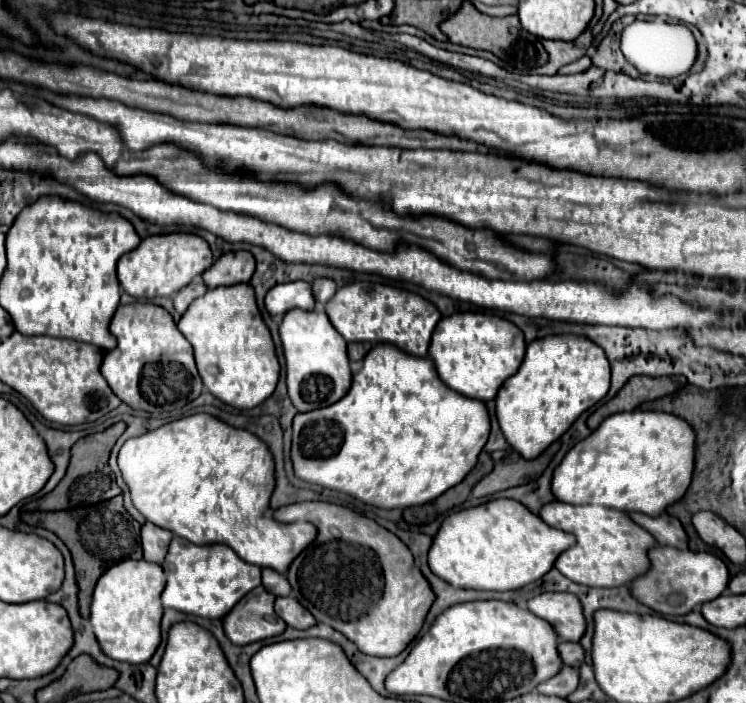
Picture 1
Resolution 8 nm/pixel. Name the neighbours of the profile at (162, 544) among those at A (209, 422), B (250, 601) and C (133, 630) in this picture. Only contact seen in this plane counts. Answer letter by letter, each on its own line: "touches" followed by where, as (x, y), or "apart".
A: touches (161, 527)
B: apart
C: touches (151, 561)

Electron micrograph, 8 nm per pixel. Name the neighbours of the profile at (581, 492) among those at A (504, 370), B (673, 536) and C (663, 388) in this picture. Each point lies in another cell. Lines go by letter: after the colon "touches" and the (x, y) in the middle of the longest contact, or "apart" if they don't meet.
A: apart
B: touches (646, 514)
C: touches (613, 414)

